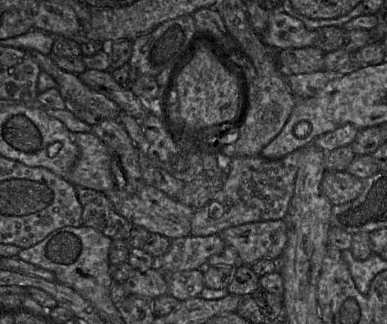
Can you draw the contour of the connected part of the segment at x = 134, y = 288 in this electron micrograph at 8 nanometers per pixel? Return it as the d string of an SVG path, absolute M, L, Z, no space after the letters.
M158 266L146 271L135 270L123 282L127 294L154 299L168 294L168 285L164 273Z

